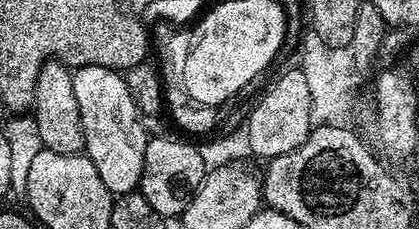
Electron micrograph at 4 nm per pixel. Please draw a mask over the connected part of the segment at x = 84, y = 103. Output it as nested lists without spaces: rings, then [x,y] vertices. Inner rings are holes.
[[[81,65],[72,73],[74,79],[74,95],[78,99],[78,111],[82,115],[82,131],[84,132],[84,147],[83,152],[94,163],[94,167],[98,167],[98,175],[102,175],[102,183],[106,183],[108,190],[114,195],[121,193],[131,193],[139,186],[142,179],[142,167],[146,159],[146,147],[148,146],[149,130],[146,131],[145,122],[140,116],[140,108],[134,103],[134,99],[130,95],[130,87],[123,79],[123,76],[117,70],[107,69],[106,67],[94,67],[93,65]]]

